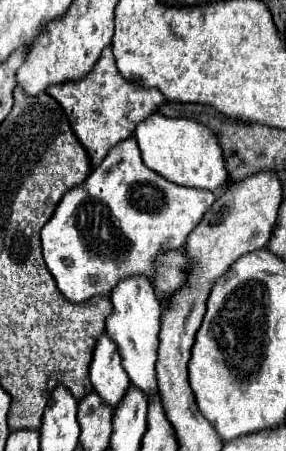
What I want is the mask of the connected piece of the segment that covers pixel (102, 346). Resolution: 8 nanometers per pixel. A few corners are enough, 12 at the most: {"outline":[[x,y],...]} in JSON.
{"outline":[[102,333],[90,363],[96,393],[116,407],[130,387],[116,343]]}

